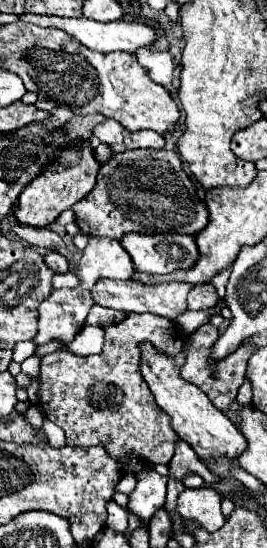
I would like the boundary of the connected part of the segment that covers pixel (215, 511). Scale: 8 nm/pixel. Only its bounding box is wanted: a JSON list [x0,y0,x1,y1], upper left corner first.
[178,486,224,532]

